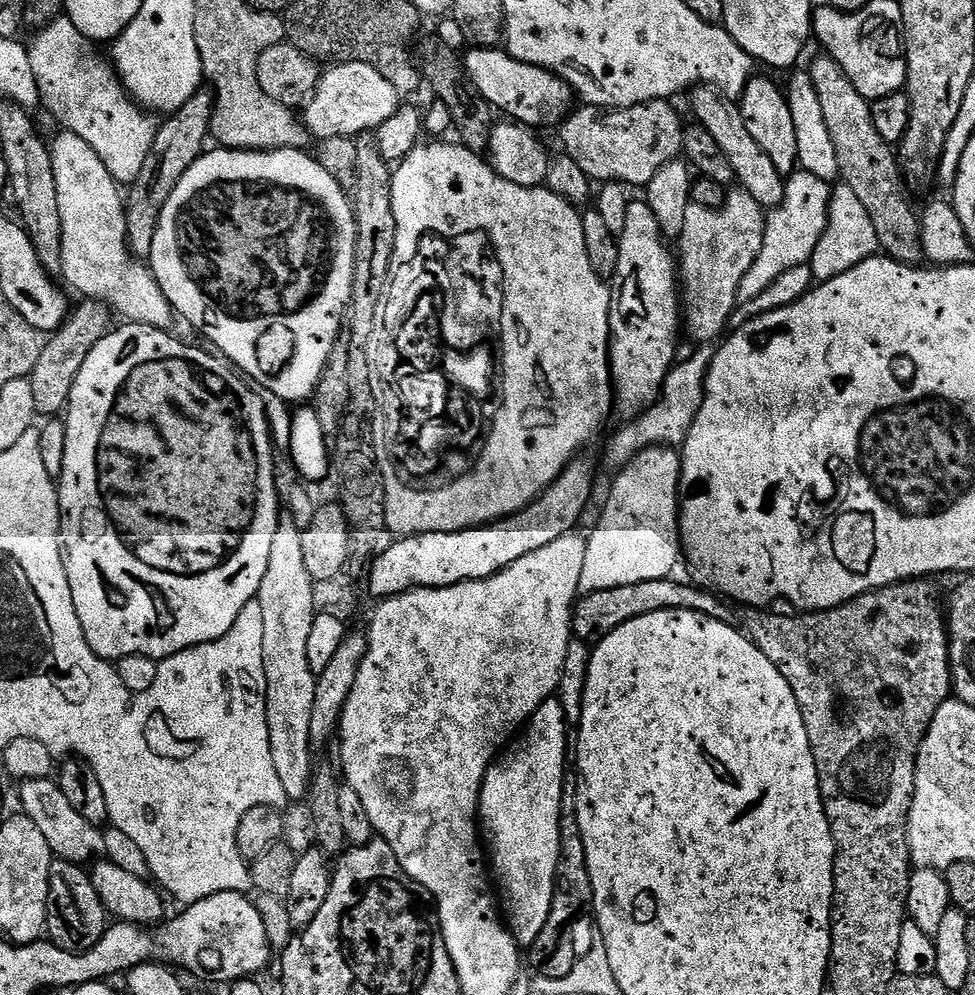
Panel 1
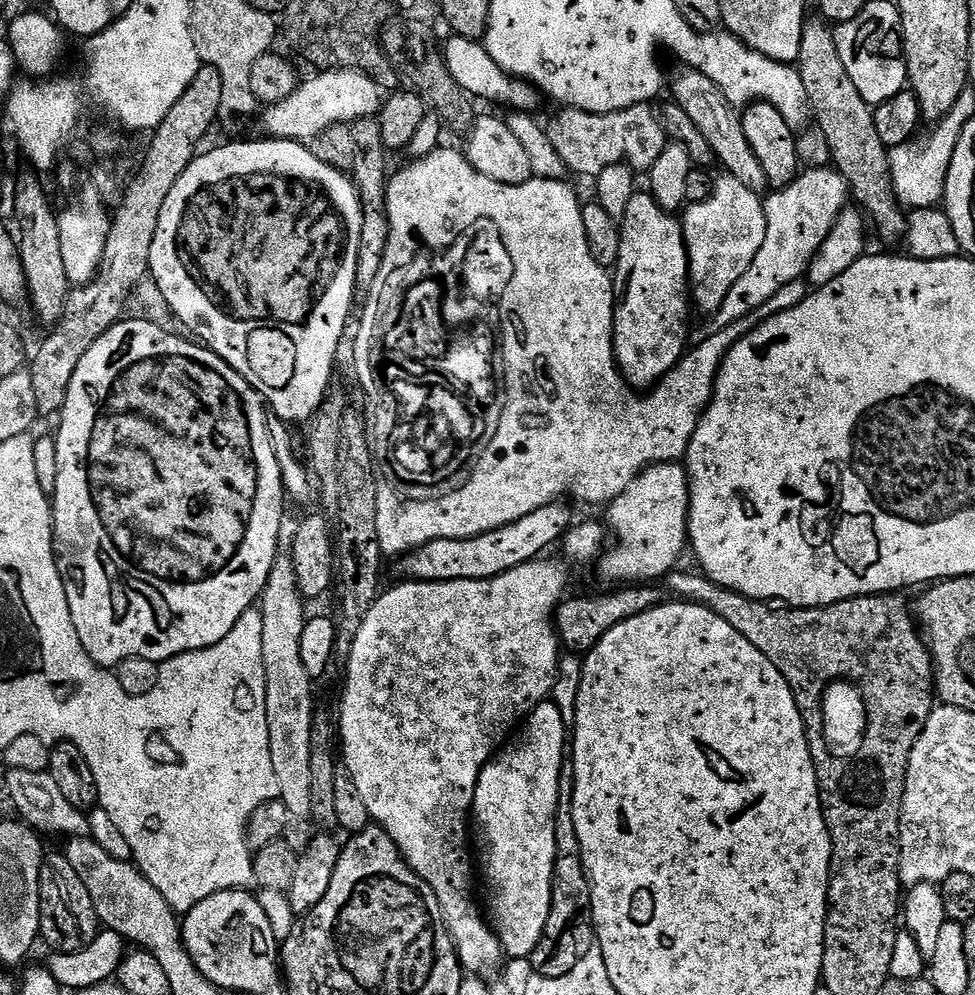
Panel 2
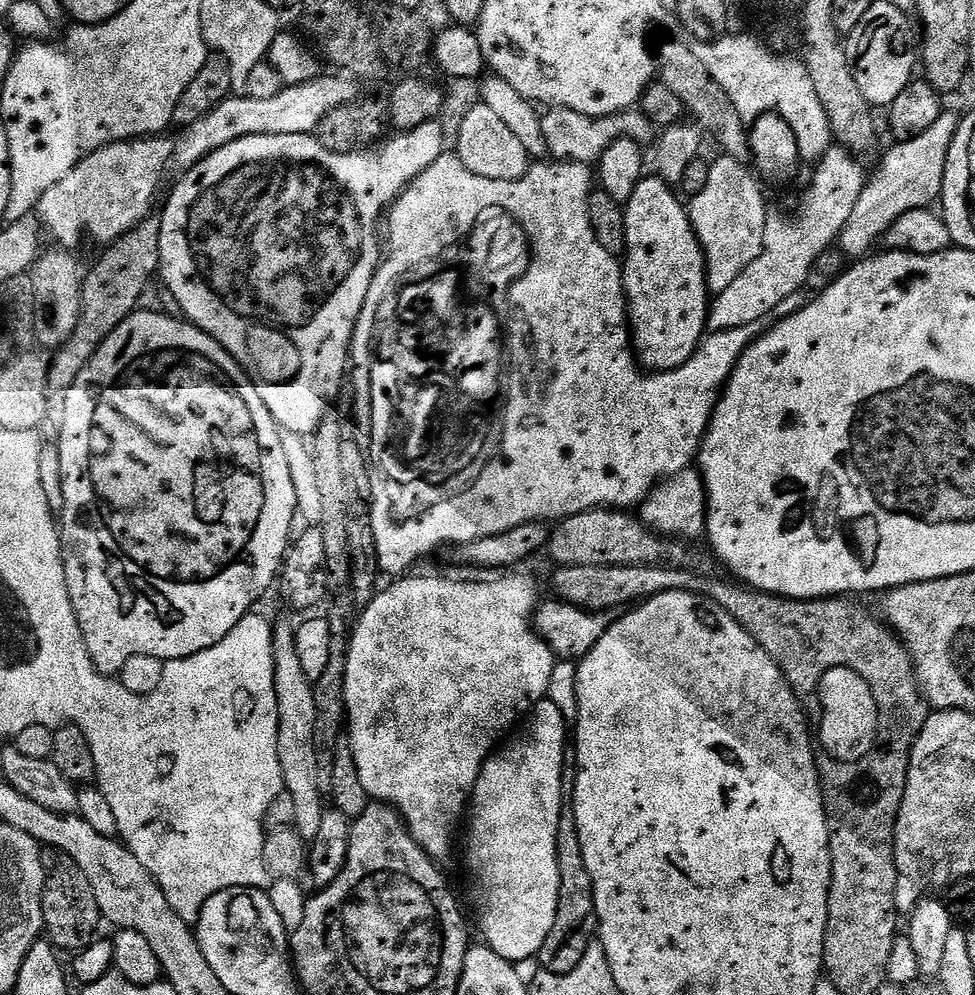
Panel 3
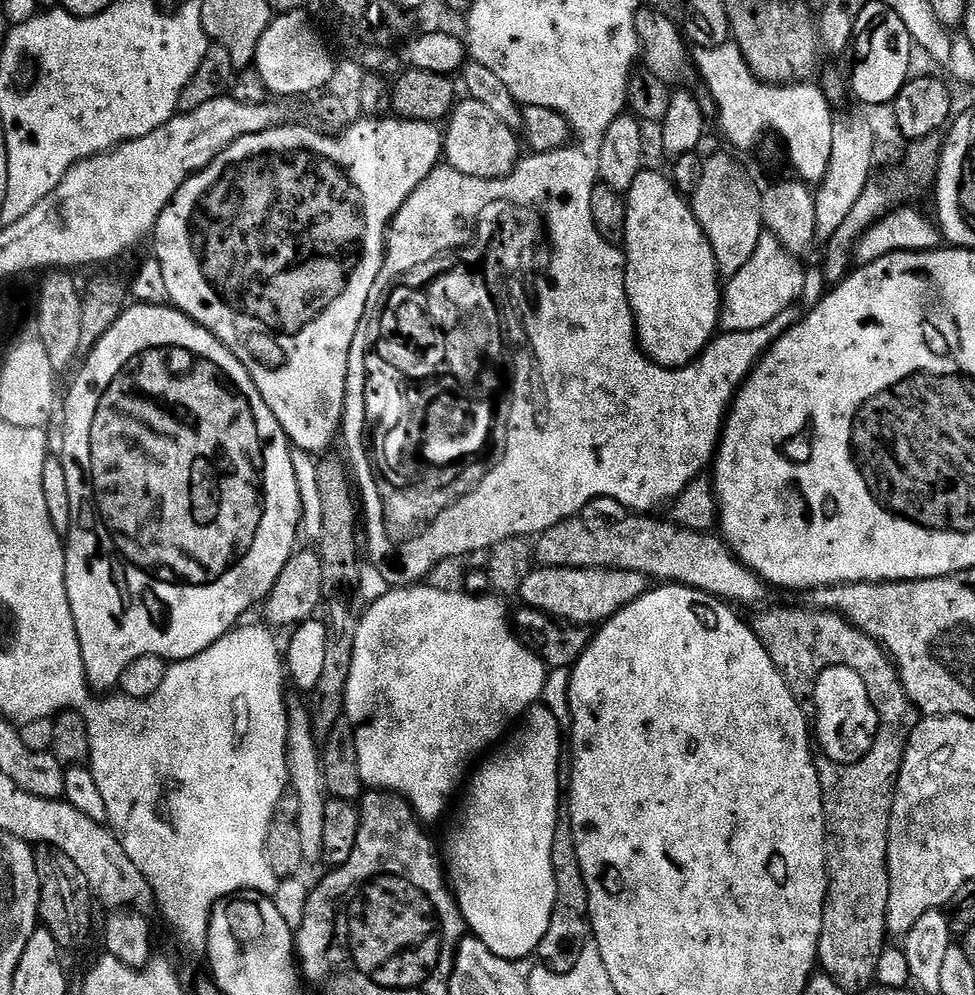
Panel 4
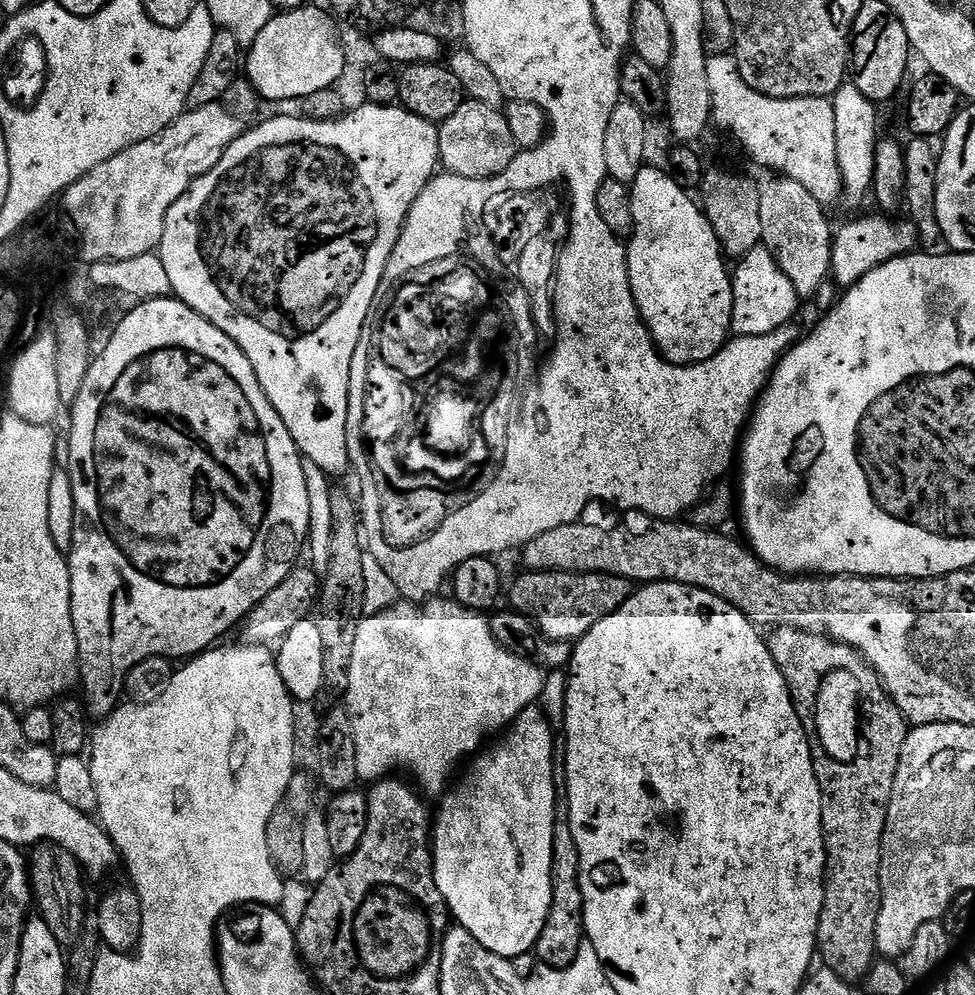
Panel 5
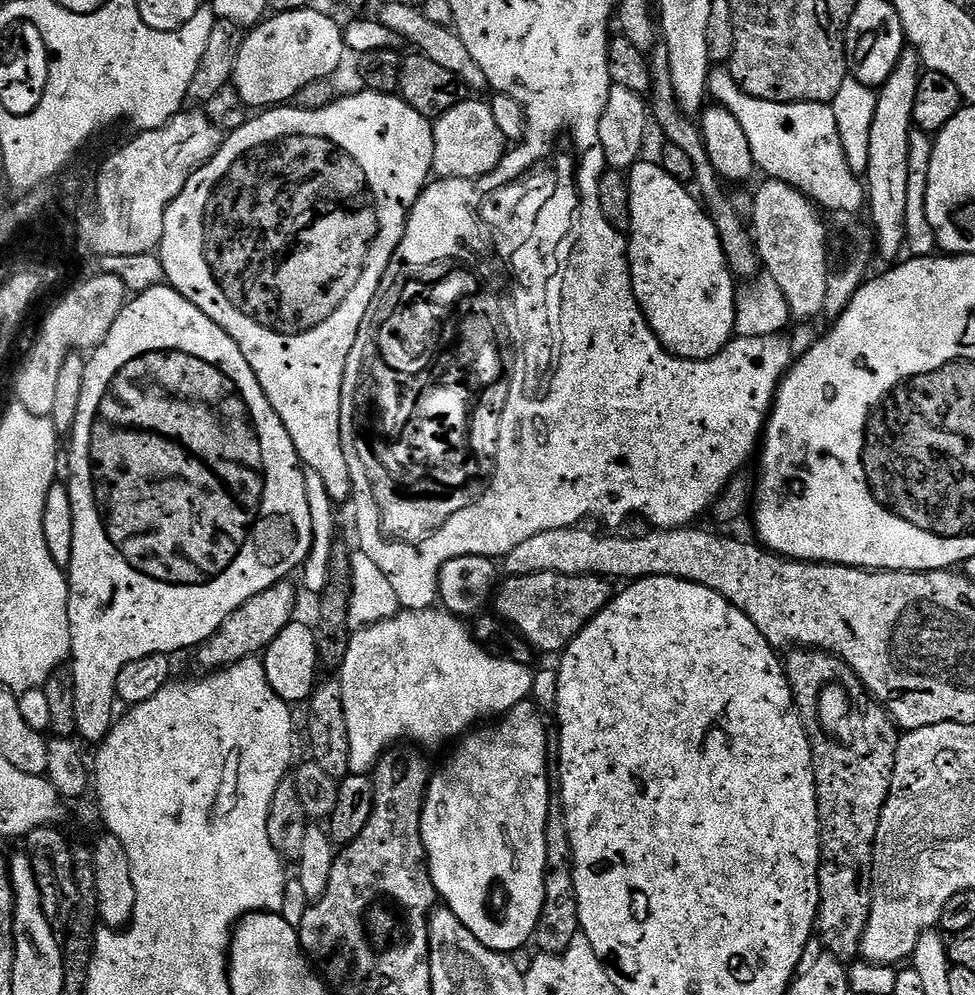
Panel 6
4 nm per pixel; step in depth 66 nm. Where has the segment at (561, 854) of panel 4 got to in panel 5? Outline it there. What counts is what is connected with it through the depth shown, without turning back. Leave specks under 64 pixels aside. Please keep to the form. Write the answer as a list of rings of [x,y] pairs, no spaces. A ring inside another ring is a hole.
[[[560,802],[556,806],[556,825],[552,843],[552,905],[546,918],[546,926],[534,949],[541,965],[550,968],[568,968],[580,949],[584,935],[584,899],[580,889],[580,859],[578,846],[574,846],[574,834],[568,825],[568,805]]]

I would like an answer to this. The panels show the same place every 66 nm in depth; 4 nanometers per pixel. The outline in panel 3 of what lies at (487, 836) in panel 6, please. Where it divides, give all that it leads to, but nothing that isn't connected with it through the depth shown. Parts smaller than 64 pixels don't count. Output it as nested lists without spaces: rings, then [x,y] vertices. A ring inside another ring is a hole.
[[[545,698],[536,703],[536,707],[532,709],[526,723],[519,729],[519,732],[520,736],[513,735],[511,737],[511,740],[513,739],[512,744],[505,743],[499,751],[489,756],[488,761],[482,766],[476,788],[470,797],[470,820],[472,816],[472,825],[468,828],[468,868],[472,871],[473,882],[476,883],[476,916],[480,919],[480,932],[484,935],[483,943],[487,947],[492,948],[494,954],[498,954],[502,958],[513,962],[528,960],[531,956],[532,959],[539,957],[542,946],[546,942],[546,938],[556,921],[558,894],[560,893],[556,839],[558,838],[558,826],[560,825],[560,812],[566,806],[564,755],[567,752],[569,755],[570,752],[570,724],[569,721],[562,718],[562,710],[558,710],[558,706],[554,706],[552,700]]]

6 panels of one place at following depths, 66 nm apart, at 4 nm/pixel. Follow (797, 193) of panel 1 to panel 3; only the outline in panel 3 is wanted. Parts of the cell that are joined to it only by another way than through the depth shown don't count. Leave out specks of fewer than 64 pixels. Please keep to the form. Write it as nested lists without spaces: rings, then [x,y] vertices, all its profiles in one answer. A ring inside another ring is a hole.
[[[840,145],[828,148],[827,154],[815,165],[814,176],[802,196],[796,218],[776,211],[769,213],[762,253],[738,274],[733,285],[711,301],[708,309],[709,333],[752,325],[771,314],[790,294],[806,286],[810,270],[813,271],[820,257],[835,245],[862,194],[866,172],[855,160]]]

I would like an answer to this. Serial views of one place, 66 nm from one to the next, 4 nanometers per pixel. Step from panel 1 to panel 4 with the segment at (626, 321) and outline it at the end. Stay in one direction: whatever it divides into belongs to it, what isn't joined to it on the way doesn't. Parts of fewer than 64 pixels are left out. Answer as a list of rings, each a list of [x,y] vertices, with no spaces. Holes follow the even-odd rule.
[[[641,170],[638,178],[634,178],[634,186],[626,193],[626,234],[622,251],[624,254],[624,273],[626,274],[626,294],[632,307],[632,313],[636,319],[636,339],[640,341],[640,348],[648,359],[660,364],[664,368],[684,368],[694,360],[699,360],[705,348],[712,343],[720,328],[720,311],[722,301],[722,277],[716,269],[714,250],[698,222],[698,218],[692,212],[691,203],[677,192],[671,179],[660,172],[648,172]]]

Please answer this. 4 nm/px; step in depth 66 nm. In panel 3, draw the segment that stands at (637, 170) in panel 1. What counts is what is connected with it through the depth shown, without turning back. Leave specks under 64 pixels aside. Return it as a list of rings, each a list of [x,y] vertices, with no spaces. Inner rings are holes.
[[[549,107],[541,115],[540,121],[542,122],[542,138],[546,138],[548,156],[553,161],[567,162],[570,164],[587,164],[592,166],[600,161],[604,151],[614,142],[618,142],[619,140],[635,140],[637,144],[644,146],[647,145],[647,140],[650,139],[649,141],[651,141],[654,136],[654,125],[639,110],[616,112],[612,116],[586,116],[584,114],[578,114],[578,110],[574,110],[573,108]]]

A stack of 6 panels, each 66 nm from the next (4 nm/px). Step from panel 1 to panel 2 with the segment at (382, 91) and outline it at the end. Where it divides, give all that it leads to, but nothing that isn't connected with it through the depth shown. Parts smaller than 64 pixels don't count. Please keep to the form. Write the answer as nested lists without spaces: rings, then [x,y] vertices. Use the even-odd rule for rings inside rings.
[[[324,70],[313,80],[297,83],[294,94],[282,102],[263,109],[264,128],[269,137],[278,140],[310,142],[322,130],[335,124],[349,126],[358,120],[375,117],[382,107],[382,92],[364,72],[355,70]]]

